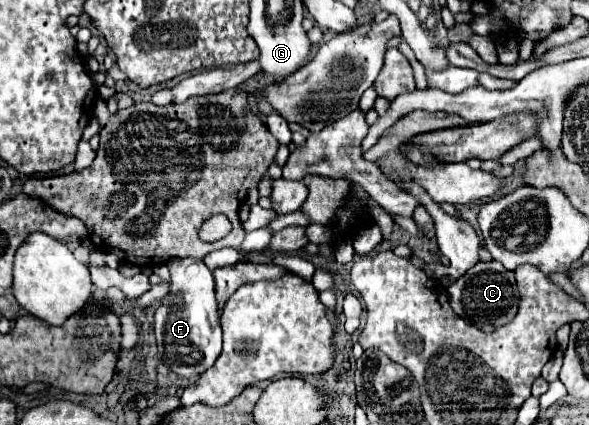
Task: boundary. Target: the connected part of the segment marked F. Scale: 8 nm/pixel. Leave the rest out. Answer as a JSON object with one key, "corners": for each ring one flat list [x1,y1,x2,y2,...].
{"corners":[[175,258,167,262,171,272,171,292,155,312,155,336,161,358,179,378,199,378,221,354,221,328,215,304,213,272,203,260]]}

